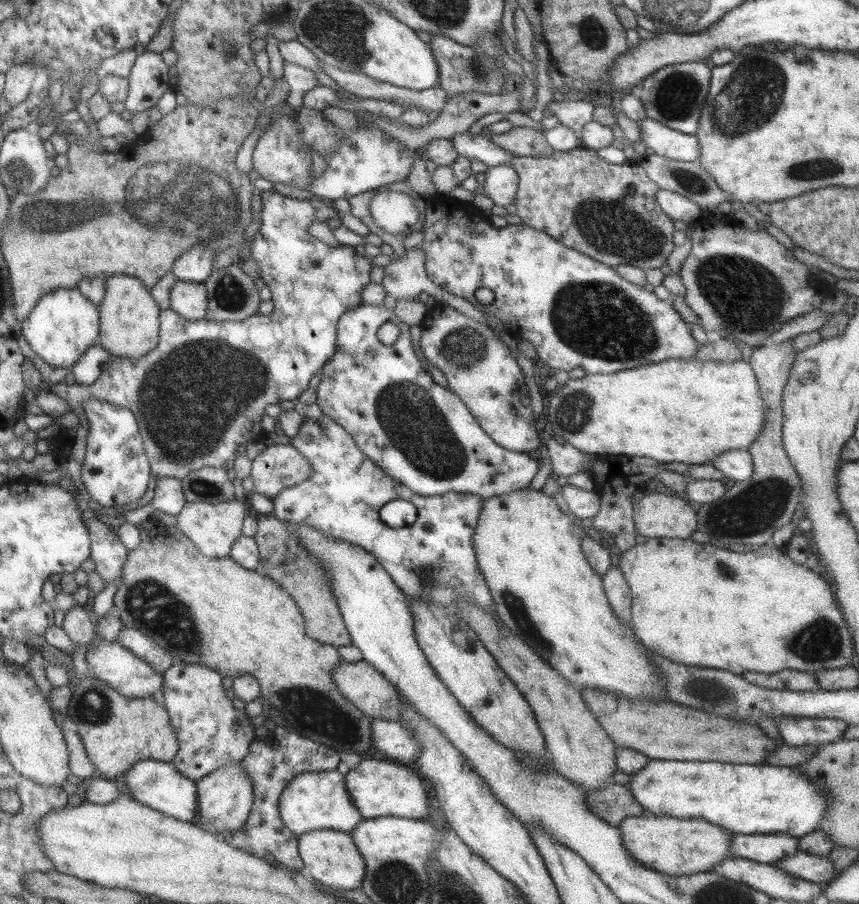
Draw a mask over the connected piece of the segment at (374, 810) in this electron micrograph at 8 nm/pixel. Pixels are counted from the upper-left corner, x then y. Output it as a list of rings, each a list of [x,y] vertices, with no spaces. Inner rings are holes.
[[[357,760],[351,762],[350,770],[345,774],[345,791],[351,799],[351,803],[355,805],[359,815],[363,819],[371,819],[378,817],[396,817],[409,819],[424,819],[427,818],[427,790],[423,788],[421,775],[407,770],[407,766],[401,766],[399,762],[391,762],[391,760]]]

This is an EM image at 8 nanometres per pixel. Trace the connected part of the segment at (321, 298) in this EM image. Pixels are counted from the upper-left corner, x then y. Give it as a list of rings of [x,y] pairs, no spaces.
[[[262,190],[260,192],[261,197],[261,206],[262,209],[259,213],[260,226],[258,227],[256,233],[253,236],[253,239],[250,241],[250,246],[245,252],[245,256],[252,258],[257,263],[259,267],[259,277],[263,279],[264,286],[269,287],[269,291],[271,291],[271,301],[273,301],[273,311],[267,316],[249,316],[246,320],[223,320],[223,321],[209,321],[206,319],[201,320],[185,320],[185,318],[181,318],[179,314],[173,312],[173,310],[161,310],[159,314],[159,342],[157,342],[157,346],[151,350],[151,352],[147,352],[145,356],[141,356],[141,358],[121,358],[114,357],[111,359],[111,362],[107,363],[102,371],[99,373],[99,376],[88,385],[81,384],[69,384],[66,383],[57,383],[50,384],[49,382],[44,382],[43,387],[49,388],[50,392],[56,394],[59,398],[62,398],[71,408],[71,412],[74,415],[80,415],[83,412],[83,403],[86,400],[91,400],[94,398],[95,400],[99,400],[101,402],[108,402],[109,404],[115,404],[117,406],[123,406],[127,408],[134,416],[136,424],[138,426],[138,431],[140,437],[142,438],[142,444],[144,445],[144,453],[148,458],[150,464],[150,475],[148,480],[147,488],[145,492],[140,496],[136,501],[124,504],[123,506],[111,506],[106,509],[103,508],[99,503],[95,502],[89,495],[87,495],[87,489],[81,480],[81,467],[83,466],[84,461],[84,452],[86,449],[86,436],[88,435],[88,431],[85,426],[78,428],[76,426],[75,432],[73,434],[69,434],[69,436],[63,436],[65,440],[71,440],[71,448],[69,448],[69,455],[65,458],[65,462],[61,463],[62,474],[65,477],[70,478],[71,482],[73,482],[75,488],[78,490],[78,496],[75,497],[78,500],[78,507],[81,511],[81,518],[84,520],[85,528],[88,530],[88,535],[90,538],[90,556],[89,558],[93,561],[93,572],[101,578],[103,584],[107,585],[110,582],[114,582],[116,578],[121,576],[123,564],[126,562],[128,549],[123,547],[121,541],[117,539],[116,529],[113,526],[109,526],[110,524],[101,523],[95,515],[93,515],[93,510],[101,511],[103,514],[108,514],[109,516],[117,516],[121,515],[124,511],[133,510],[137,507],[146,505],[153,498],[154,488],[156,487],[156,482],[160,478],[163,477],[173,477],[181,480],[186,476],[188,472],[192,470],[197,470],[198,468],[204,466],[212,466],[212,467],[221,467],[227,470],[228,468],[232,468],[232,464],[234,458],[237,454],[237,446],[241,443],[241,436],[252,436],[252,440],[262,439],[264,436],[263,430],[260,429],[260,418],[265,415],[265,406],[268,404],[275,404],[282,400],[294,400],[297,399],[299,394],[303,392],[303,390],[307,389],[309,386],[309,379],[313,374],[319,371],[325,362],[328,362],[333,356],[333,352],[335,352],[335,336],[336,336],[336,326],[339,320],[339,316],[345,313],[345,310],[351,310],[351,308],[355,308],[357,306],[361,306],[363,301],[361,301],[361,290],[369,284],[369,270],[371,270],[370,257],[365,256],[361,257],[357,253],[357,248],[353,246],[347,245],[337,245],[336,247],[328,246],[327,244],[315,239],[311,234],[307,231],[307,227],[311,222],[326,222],[327,218],[333,218],[334,208],[333,206],[325,205],[325,202],[318,201],[317,197],[311,198],[301,198],[301,200],[290,198],[287,196],[283,196],[275,190]]]

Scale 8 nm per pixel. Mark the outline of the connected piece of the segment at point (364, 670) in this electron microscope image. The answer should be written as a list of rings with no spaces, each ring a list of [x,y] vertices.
[[[363,659],[357,662],[341,662],[330,670],[330,679],[334,687],[348,700],[357,710],[371,719],[397,721],[400,697],[397,688],[391,684],[378,670],[375,670]]]

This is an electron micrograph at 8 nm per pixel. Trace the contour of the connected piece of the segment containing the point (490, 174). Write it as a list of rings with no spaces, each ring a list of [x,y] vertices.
[[[511,165],[487,167],[482,188],[497,206],[506,207],[517,192],[517,175]]]

